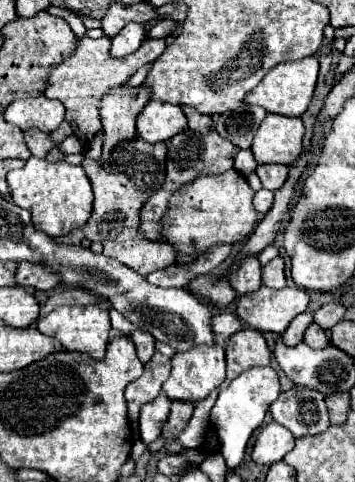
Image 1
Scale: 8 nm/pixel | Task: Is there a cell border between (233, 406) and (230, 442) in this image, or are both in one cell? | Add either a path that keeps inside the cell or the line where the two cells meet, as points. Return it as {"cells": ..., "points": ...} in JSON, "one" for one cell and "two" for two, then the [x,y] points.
{"cells":"one","points":[[235,424]]}

